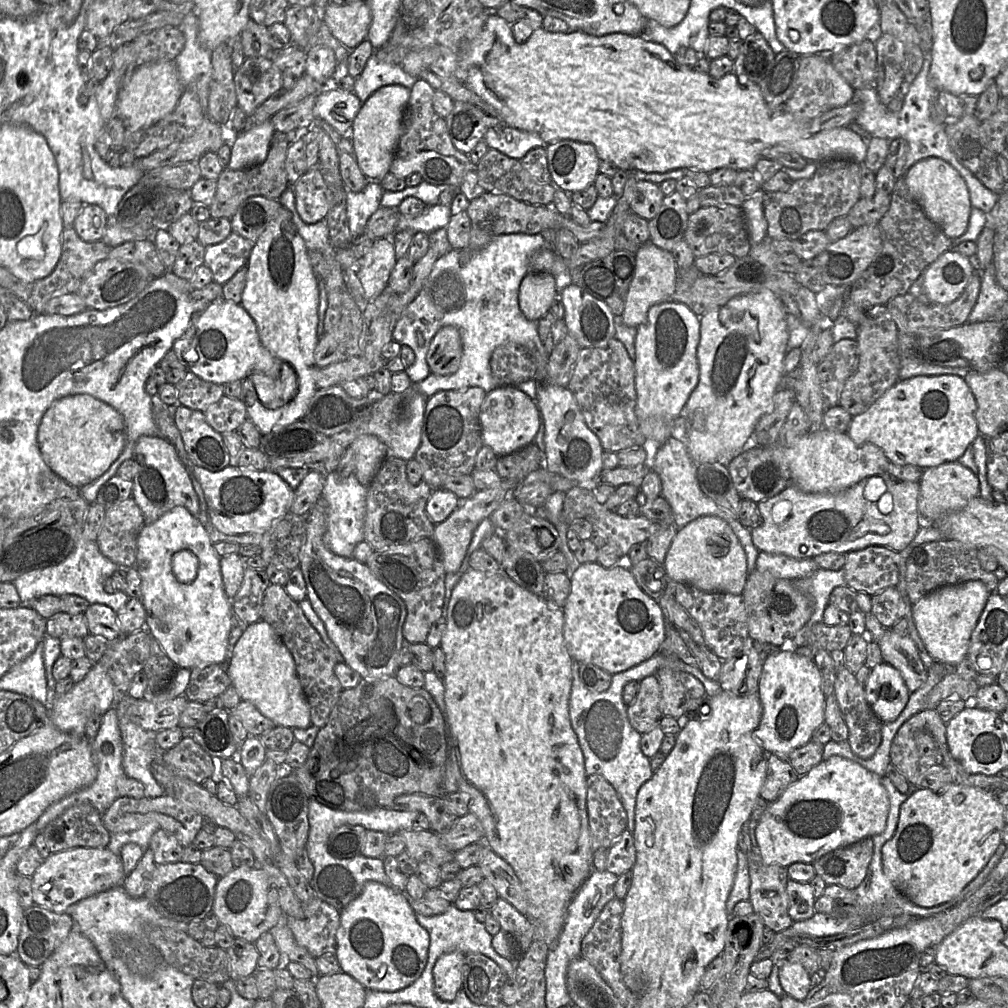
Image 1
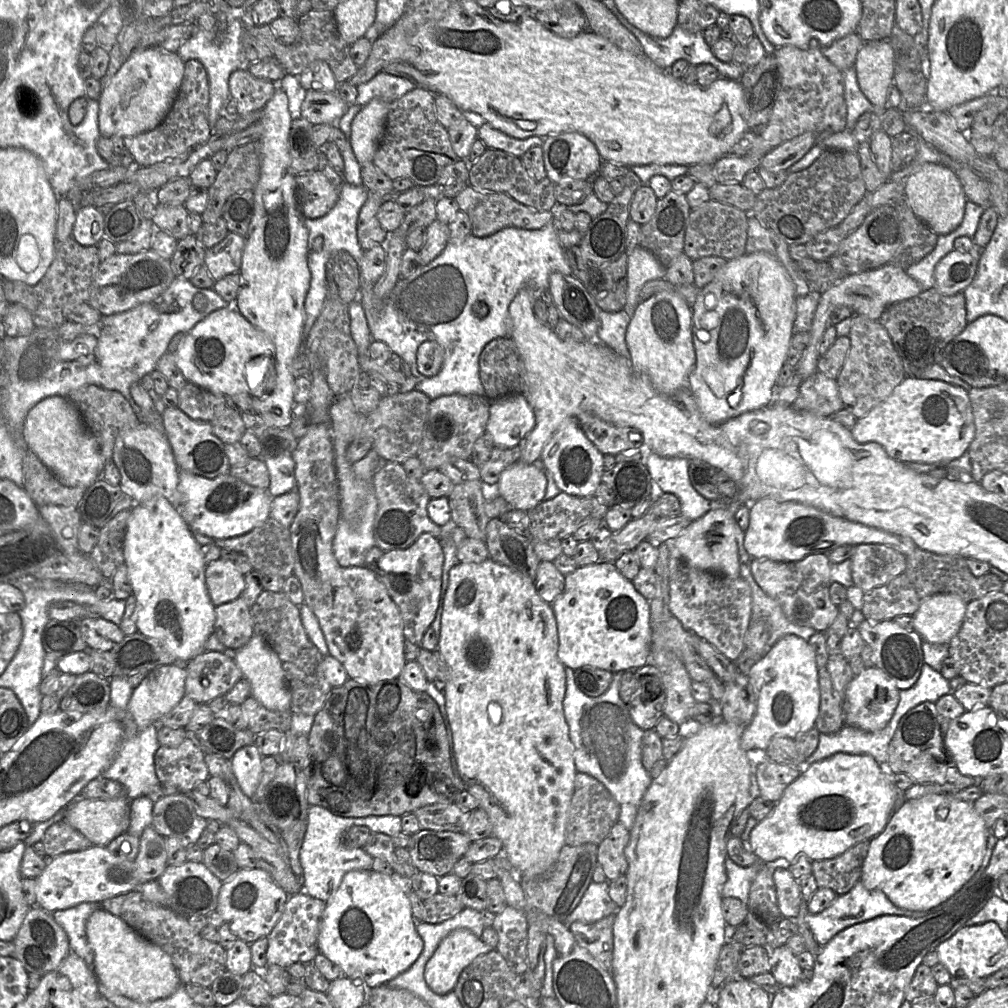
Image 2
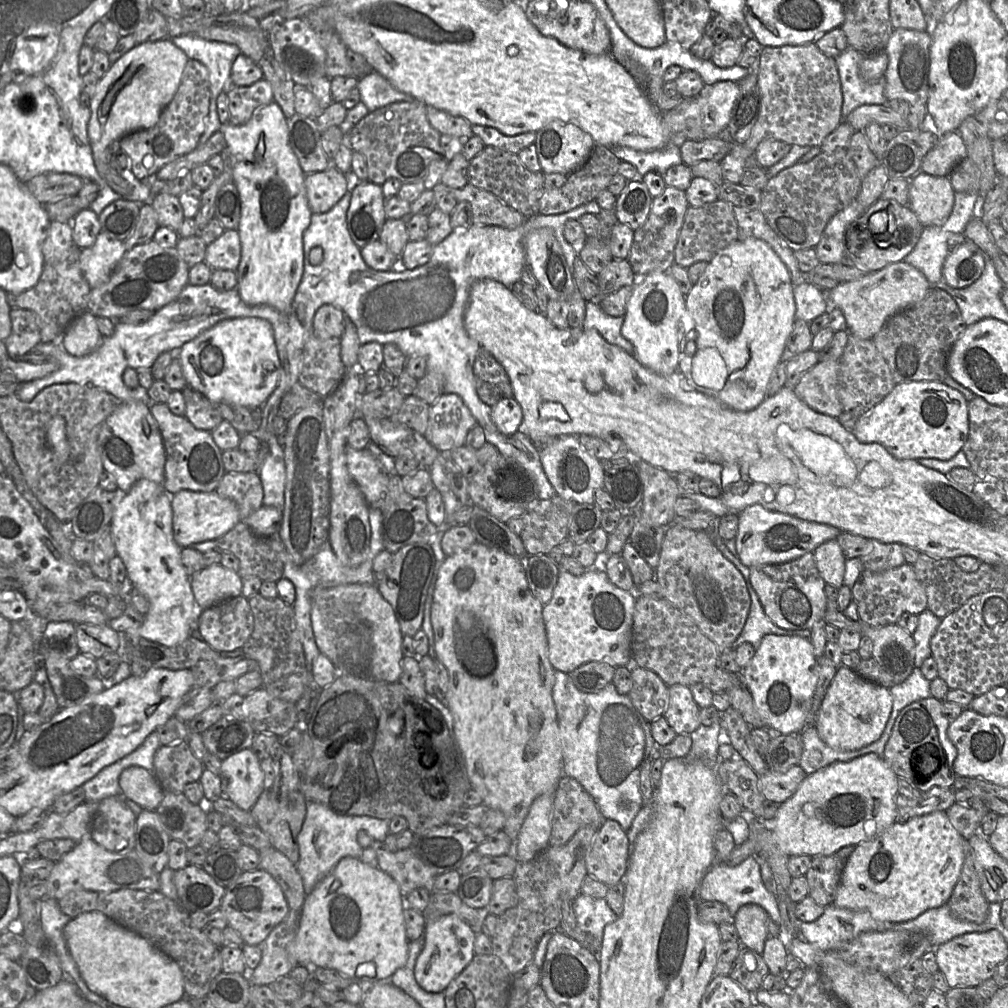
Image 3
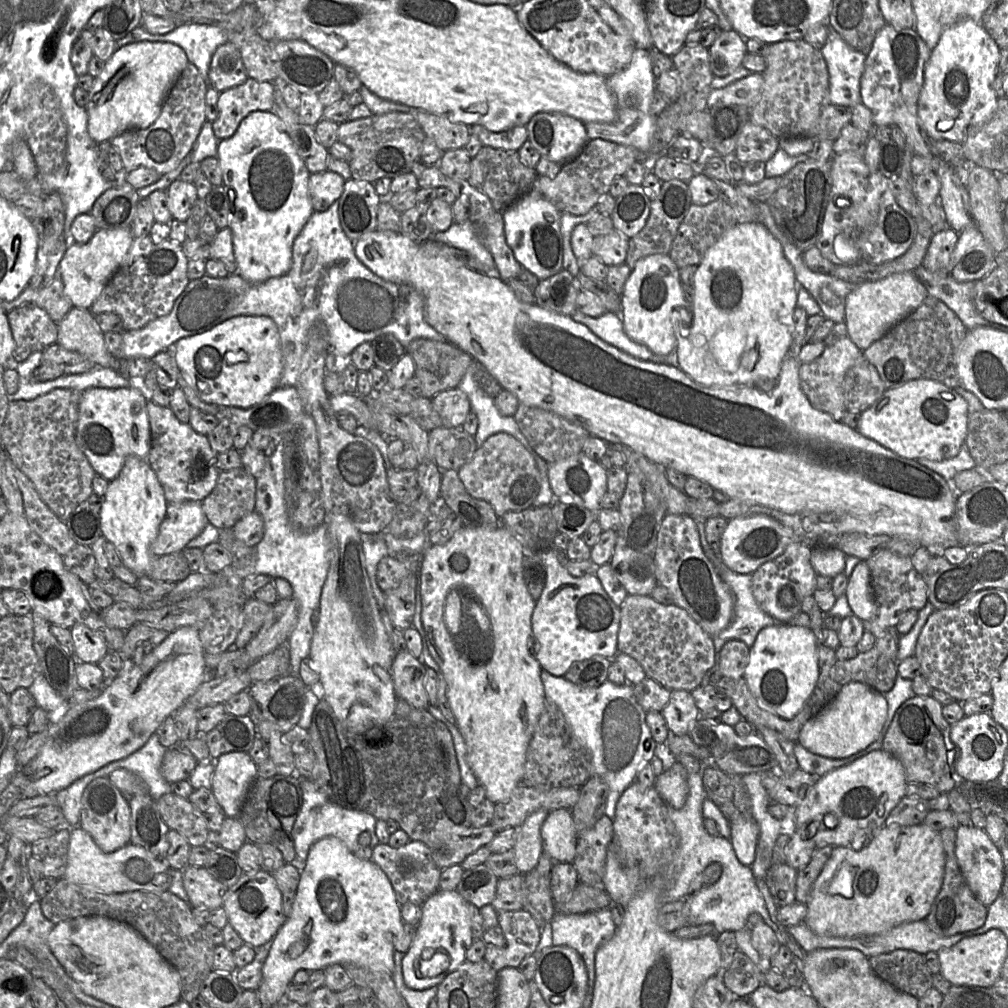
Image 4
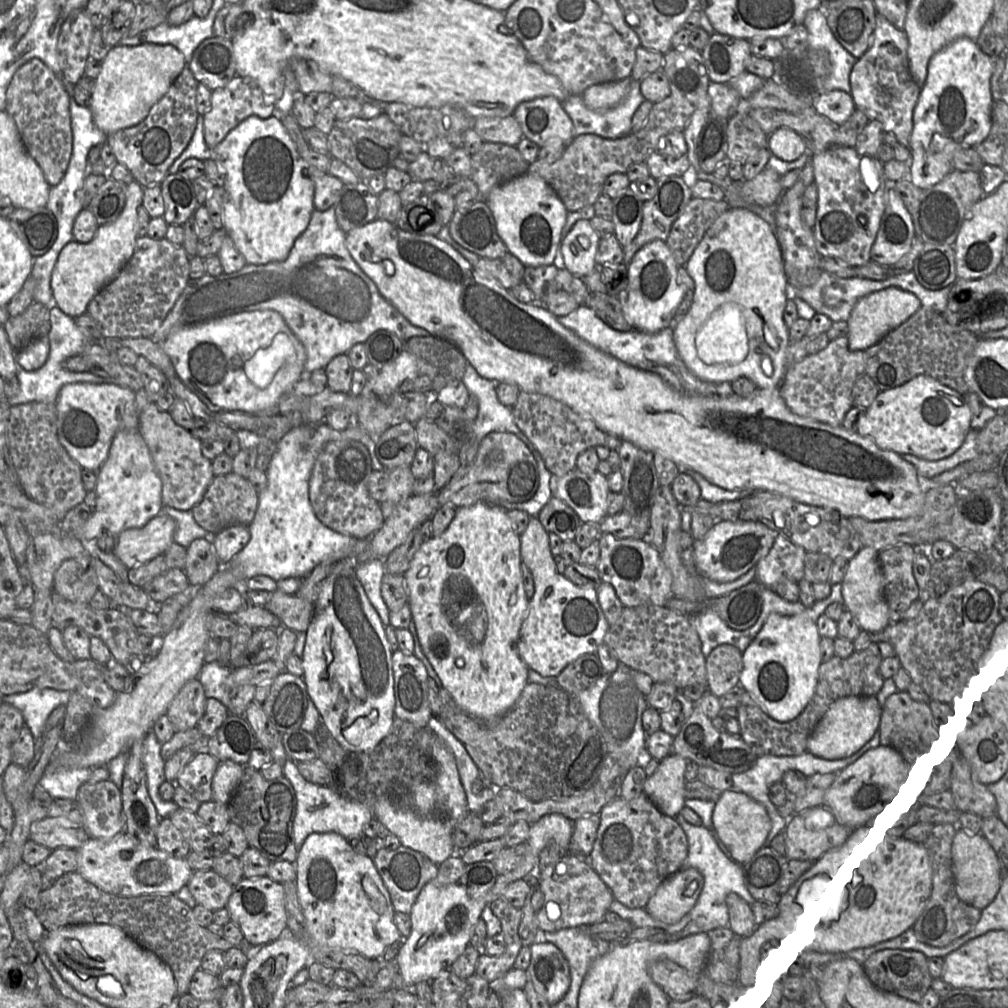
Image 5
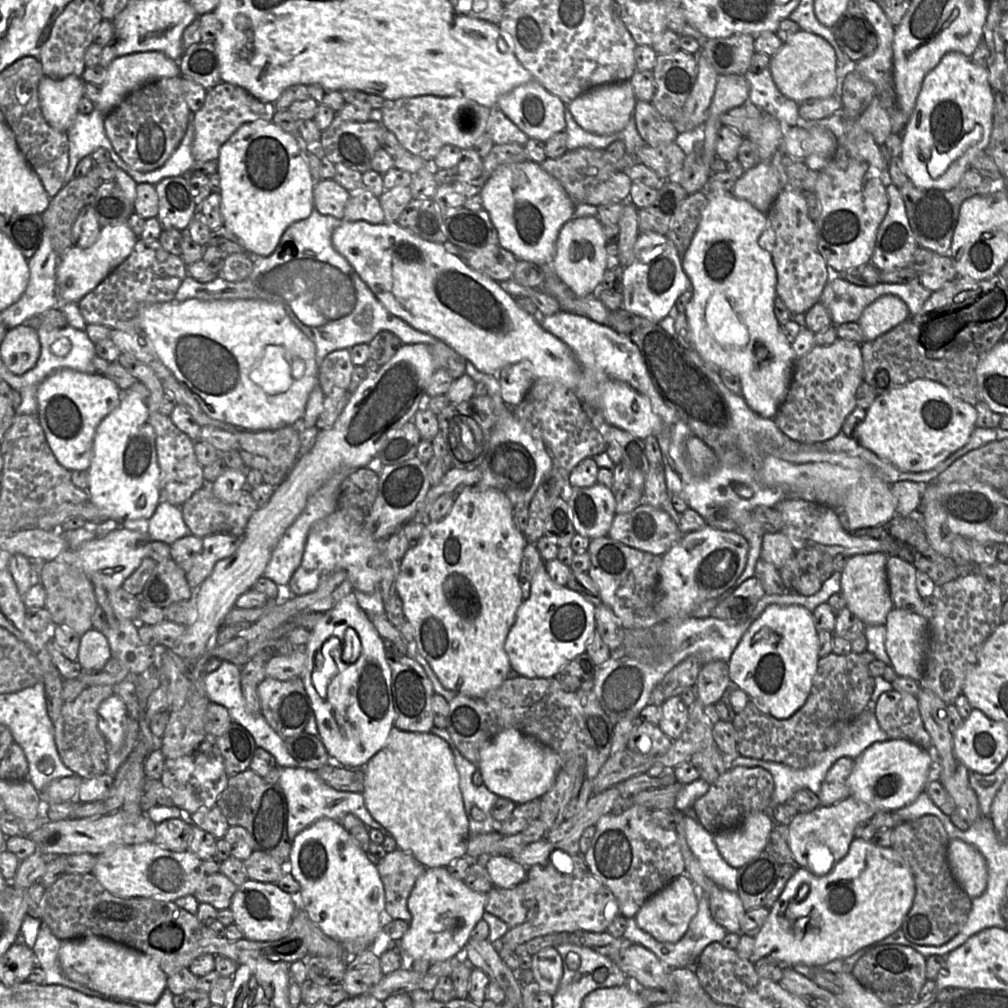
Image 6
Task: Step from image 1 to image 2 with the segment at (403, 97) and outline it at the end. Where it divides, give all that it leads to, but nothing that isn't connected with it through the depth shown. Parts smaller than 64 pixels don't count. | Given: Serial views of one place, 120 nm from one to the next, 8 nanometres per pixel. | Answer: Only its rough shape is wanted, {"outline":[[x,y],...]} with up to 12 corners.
{"outline":[[373,99],[351,125],[350,145],[372,162],[390,104]]}

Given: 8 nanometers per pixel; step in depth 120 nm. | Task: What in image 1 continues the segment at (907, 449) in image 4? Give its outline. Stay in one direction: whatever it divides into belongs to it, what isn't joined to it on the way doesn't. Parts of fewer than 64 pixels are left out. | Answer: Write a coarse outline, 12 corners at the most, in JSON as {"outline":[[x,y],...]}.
{"outline":[[964,378],[898,381],[852,417],[893,464],[957,461],[979,436]]}

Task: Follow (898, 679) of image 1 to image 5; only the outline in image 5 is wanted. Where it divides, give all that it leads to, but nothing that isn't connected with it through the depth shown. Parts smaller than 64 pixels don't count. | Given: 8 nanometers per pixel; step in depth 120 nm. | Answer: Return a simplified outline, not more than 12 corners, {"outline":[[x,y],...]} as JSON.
{"outline":[[876,696],[833,702],[806,751],[850,757],[879,730]]}

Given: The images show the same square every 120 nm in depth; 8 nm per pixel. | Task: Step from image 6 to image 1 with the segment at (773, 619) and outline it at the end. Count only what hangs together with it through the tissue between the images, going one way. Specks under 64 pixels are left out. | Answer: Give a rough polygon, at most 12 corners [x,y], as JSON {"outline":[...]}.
{"outline":[[784,650],[762,667],[755,738],[786,759],[825,722],[823,678]]}

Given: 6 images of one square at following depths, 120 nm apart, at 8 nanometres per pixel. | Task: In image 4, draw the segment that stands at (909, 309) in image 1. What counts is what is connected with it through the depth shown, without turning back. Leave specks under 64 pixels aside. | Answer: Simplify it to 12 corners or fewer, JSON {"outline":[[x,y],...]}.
{"outline":[[928,295],[863,351],[885,388],[961,387],[968,333]]}

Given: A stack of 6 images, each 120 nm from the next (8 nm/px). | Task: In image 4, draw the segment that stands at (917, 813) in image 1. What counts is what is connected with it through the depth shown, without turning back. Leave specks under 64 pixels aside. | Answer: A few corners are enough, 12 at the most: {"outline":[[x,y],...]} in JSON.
{"outline":[[883,826],[833,852],[803,923],[867,936],[925,920],[939,831]]}

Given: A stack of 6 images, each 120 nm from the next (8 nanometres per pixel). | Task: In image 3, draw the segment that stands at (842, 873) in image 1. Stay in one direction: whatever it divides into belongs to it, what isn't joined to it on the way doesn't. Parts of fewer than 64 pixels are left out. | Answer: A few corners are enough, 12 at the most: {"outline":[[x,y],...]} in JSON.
{"outline":[[855,846],[812,857],[805,877],[809,896],[833,905]]}

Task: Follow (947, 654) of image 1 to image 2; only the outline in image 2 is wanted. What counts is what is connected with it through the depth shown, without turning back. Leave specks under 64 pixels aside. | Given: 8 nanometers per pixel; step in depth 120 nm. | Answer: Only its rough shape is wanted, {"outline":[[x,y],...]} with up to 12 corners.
{"outline":[[956,594],[921,599],[913,615],[923,641],[948,645],[968,603]]}

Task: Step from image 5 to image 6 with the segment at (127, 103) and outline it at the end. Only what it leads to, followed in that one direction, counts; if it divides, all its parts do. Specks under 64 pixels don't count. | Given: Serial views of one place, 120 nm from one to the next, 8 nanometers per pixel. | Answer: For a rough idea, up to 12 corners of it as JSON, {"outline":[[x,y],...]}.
{"outline":[[160,51],[114,57],[94,108],[104,116],[140,86],[180,75]]}

